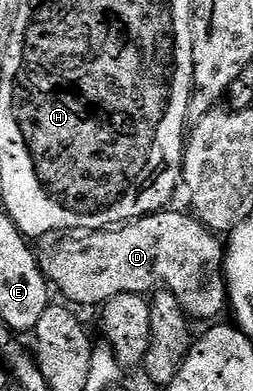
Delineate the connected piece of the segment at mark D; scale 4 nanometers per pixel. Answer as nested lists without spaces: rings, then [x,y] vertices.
[[[162,211],[141,217],[137,221],[122,224],[120,227],[106,227],[100,231],[89,231],[84,235],[69,235],[50,253],[41,253],[41,270],[49,278],[54,290],[61,289],[66,302],[77,305],[100,307],[124,293],[152,294],[162,286],[170,289],[179,299],[190,318],[212,322],[221,312],[226,312],[229,290],[225,283],[225,249],[216,236],[197,219],[185,213]]]

